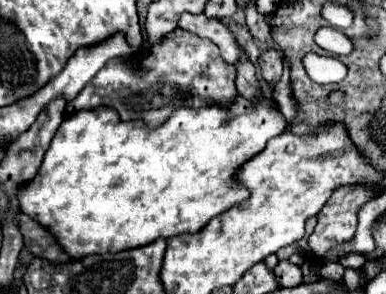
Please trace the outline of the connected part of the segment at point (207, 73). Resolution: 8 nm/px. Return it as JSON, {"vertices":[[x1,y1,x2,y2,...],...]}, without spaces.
{"vertices":[[177,27,161,45,153,45,149,53,109,61,101,73,97,73,95,79,67,103,65,115,79,109,109,105,119,111,121,119,143,119,149,127,159,127,165,119,169,119,173,109,181,105,199,109,219,103,227,107,235,93,235,67,223,61,217,45]]}

